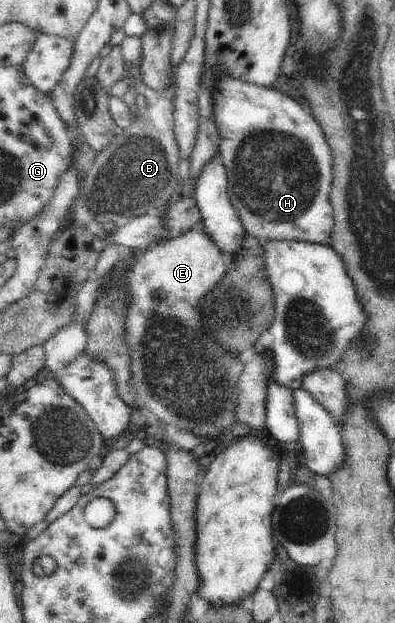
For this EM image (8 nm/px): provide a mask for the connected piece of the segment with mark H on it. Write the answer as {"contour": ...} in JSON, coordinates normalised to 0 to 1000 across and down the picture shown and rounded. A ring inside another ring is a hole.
{"contour":[[[582,120],[557,124],[542,161],[565,222],[557,244],[577,271],[582,311],[628,374],[648,380],[661,395],[691,385],[838,390],[833,382],[848,366],[848,337],[838,324],[848,279],[843,244],[803,189],[787,186],[762,164],[711,144],[625,133]]]}

